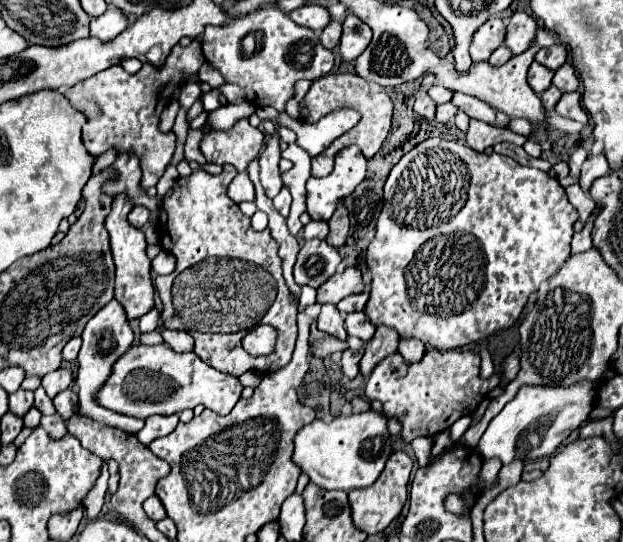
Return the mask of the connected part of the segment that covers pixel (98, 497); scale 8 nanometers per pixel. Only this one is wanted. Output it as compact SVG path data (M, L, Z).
M106 462L102 464L102 474L100 474L100 478L96 480L96 484L94 484L94 488L92 488L92 492L88 492L88 496L84 498L84 508L86 508L86 516L88 516L88 520L94 520L94 518L98 518L98 514L100 514L100 508L102 508L102 504L104 504L104 494L106 494L106 490L108 490L108 466L106 466Z

